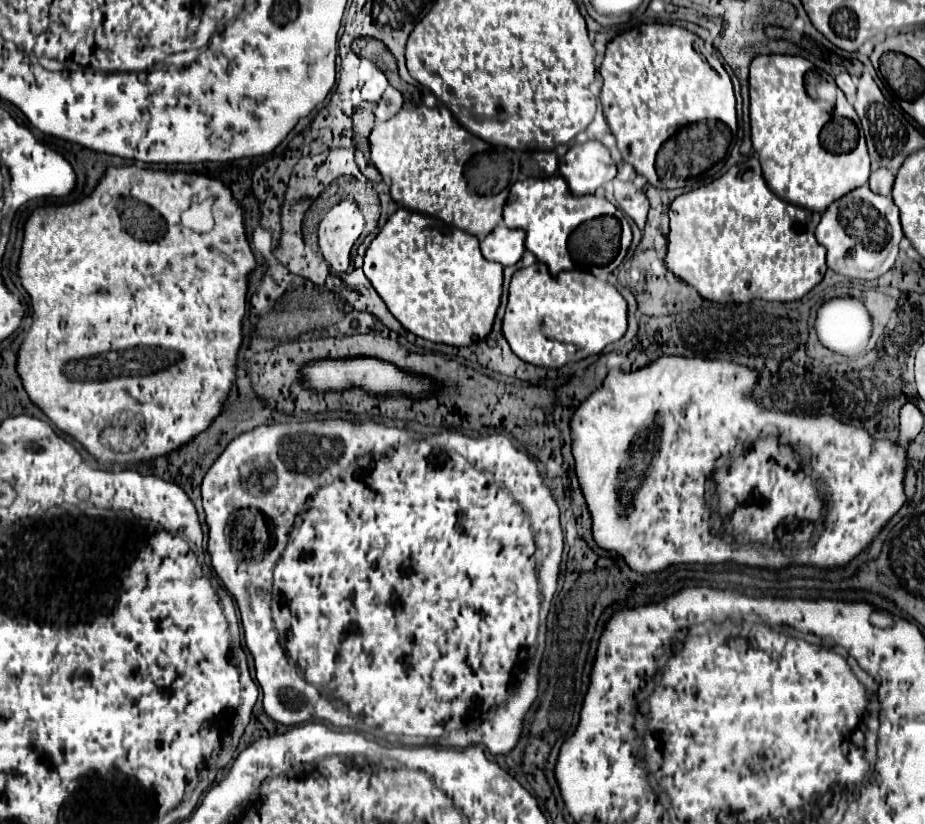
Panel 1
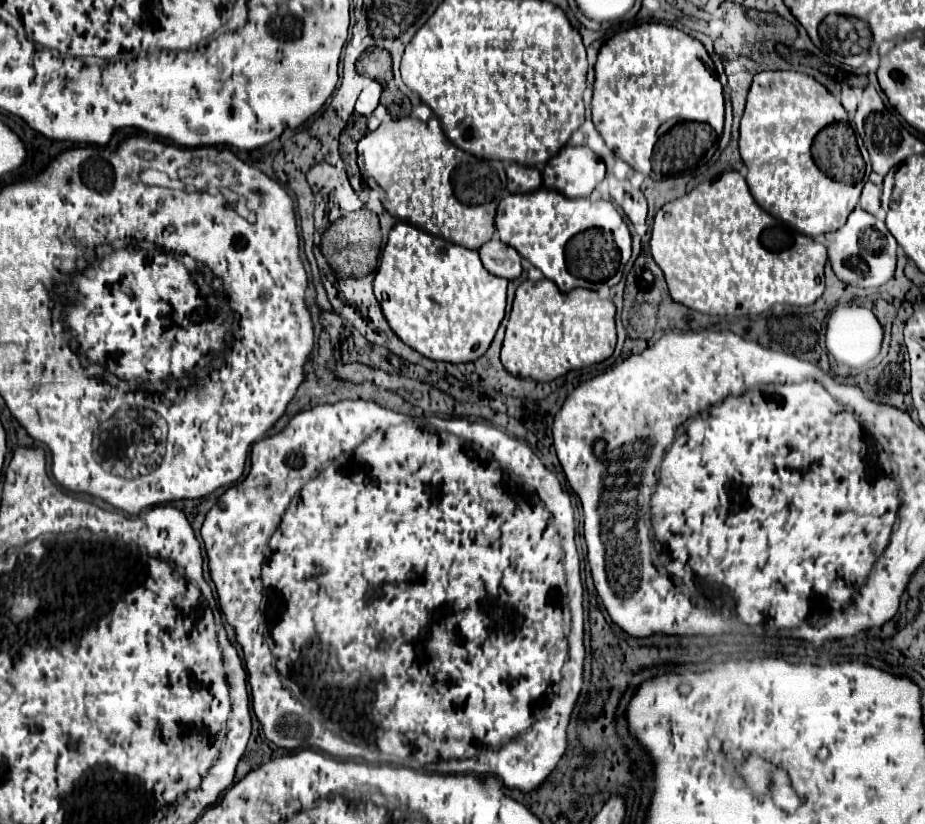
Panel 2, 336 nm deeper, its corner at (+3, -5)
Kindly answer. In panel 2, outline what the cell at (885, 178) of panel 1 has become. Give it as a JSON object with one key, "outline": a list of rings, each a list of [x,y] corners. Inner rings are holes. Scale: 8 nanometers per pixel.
{"outline":[[[866,181],[859,200],[862,209],[879,219],[885,218],[885,213],[881,208],[881,188],[876,187],[872,181]]]}

